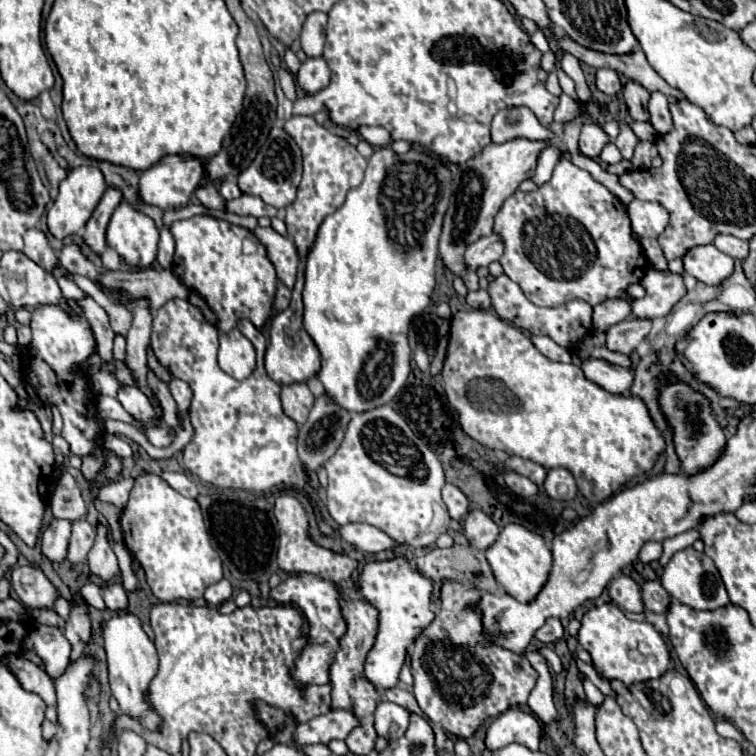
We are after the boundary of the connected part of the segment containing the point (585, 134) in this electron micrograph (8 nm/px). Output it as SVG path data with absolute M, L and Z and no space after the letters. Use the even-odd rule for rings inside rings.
M584 123L582 135L580 135L580 151L586 157L598 159L598 155L602 153L602 149L608 143L610 143L610 137L606 135L606 131L602 129L600 123Z

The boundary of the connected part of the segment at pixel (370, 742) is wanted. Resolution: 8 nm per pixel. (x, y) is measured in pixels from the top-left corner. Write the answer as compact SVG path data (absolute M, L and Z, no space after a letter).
M368 717L368 719L362 719L360 725L346 737L346 745L354 755L368 755L374 749L376 739L378 739L378 733L374 729L374 721L372 717Z

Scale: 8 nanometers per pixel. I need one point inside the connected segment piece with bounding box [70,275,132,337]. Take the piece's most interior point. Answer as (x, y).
(120, 317)

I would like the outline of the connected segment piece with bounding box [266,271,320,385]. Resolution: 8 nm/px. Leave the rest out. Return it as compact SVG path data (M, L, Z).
M302 271L298 275L298 281L292 289L292 299L288 309L280 311L272 321L270 321L270 345L266 349L266 373L280 385L288 383L298 383L298 381L308 381L316 375L320 367L320 353L310 339L310 335L302 327L302 287L304 287L304 277Z

